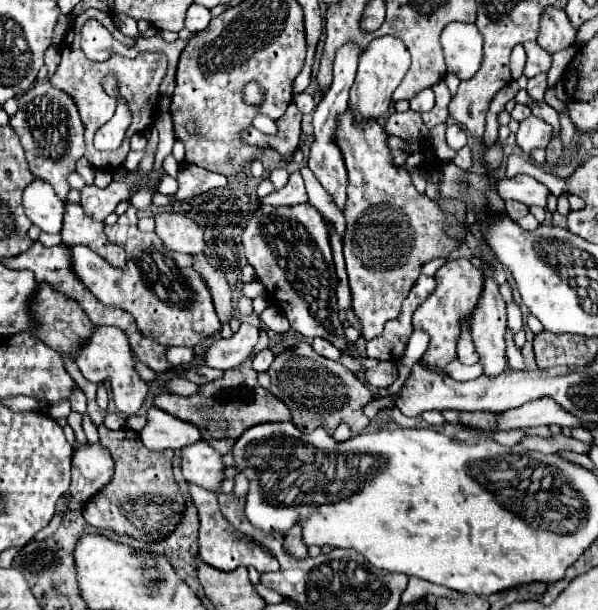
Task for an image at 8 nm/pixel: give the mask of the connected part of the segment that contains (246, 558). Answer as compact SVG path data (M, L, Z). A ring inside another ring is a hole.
M189 484L189 492L191 492L191 496L197 504L197 510L199 510L199 524L201 524L201 528L199 528L199 552L201 552L201 558L205 564L209 564L217 570L223 570L223 572L231 572L237 566L255 566L261 574L279 570L279 562L271 550L263 548L261 544L253 542L249 536L231 528L231 524L219 512L217 496L213 492L207 492L195 484Z

